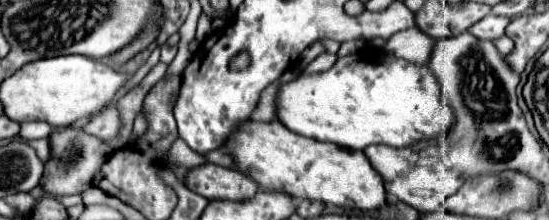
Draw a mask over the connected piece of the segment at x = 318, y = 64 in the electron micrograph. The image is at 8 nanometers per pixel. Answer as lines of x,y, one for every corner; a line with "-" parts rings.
320,53
304,71
306,73
320,73
320,71
324,71
324,69
330,69
332,65
334,65
334,61
336,61
336,55
330,55
330,53

